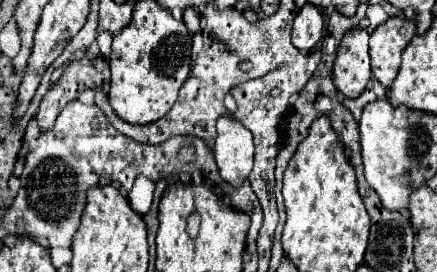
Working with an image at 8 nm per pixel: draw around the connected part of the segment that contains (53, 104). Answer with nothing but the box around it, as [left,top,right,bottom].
[38,56,110,130]

